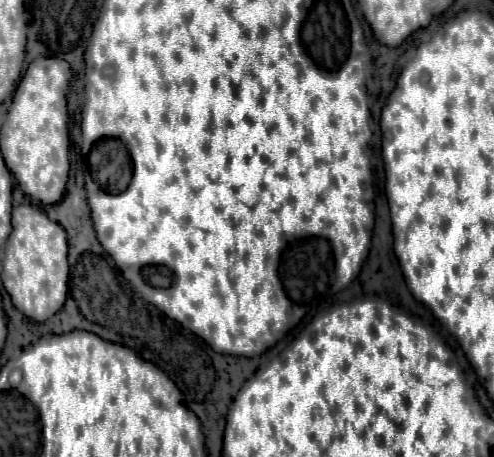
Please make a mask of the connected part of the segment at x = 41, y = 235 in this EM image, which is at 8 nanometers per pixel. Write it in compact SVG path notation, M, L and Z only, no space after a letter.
M21 204L13 210L13 232L5 246L5 260L1 280L11 296L13 306L35 322L45 322L65 302L69 264L67 264L67 236L65 230L47 218L45 212L31 204Z

